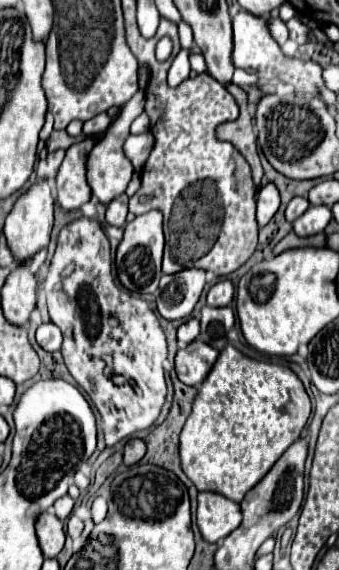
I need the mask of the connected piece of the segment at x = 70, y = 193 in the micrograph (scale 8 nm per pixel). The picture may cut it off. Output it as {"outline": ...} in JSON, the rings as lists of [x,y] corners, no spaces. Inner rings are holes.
{"outline":[[[92,137],[66,149],[66,157],[56,175],[56,199],[64,211],[78,211],[90,201],[92,191],[86,183],[86,155],[96,145]]]}

